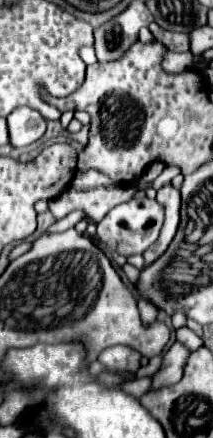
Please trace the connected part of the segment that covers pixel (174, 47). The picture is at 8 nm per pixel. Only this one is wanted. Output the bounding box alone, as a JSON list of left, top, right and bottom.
[149,23,189,53]

